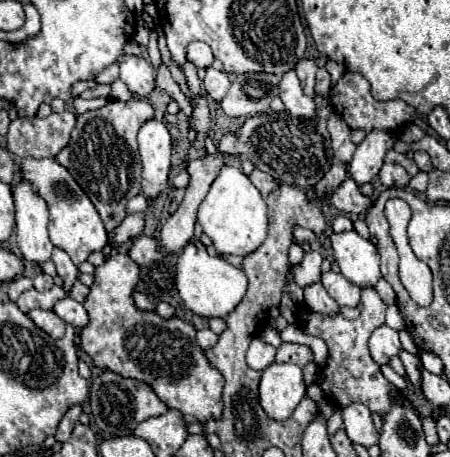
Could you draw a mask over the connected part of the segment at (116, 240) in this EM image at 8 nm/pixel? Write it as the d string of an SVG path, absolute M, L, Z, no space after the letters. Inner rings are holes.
M142 212L130 214L130 216L126 216L126 218L122 220L122 224L120 224L118 228L112 230L112 240L110 240L110 244L112 244L112 246L122 246L122 244L126 244L128 240L138 238L140 232L142 232L142 228L144 228L144 214L142 214Z

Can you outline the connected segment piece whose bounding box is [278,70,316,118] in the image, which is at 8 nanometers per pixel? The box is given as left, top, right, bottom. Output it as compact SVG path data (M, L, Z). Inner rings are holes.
M294 70L286 72L280 80L280 98L286 106L286 110L292 116L300 116L300 118L314 118L316 114L316 104L312 98L308 98L300 86L300 80L296 76Z

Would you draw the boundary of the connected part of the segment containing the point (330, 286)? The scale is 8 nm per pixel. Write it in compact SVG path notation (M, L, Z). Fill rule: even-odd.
M324 272L322 284L328 290L328 294L338 302L338 306L358 306L360 304L360 288L356 288L352 282L344 280L338 272Z

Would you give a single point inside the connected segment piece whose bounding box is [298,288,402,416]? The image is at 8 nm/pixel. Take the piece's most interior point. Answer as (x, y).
(350, 375)

